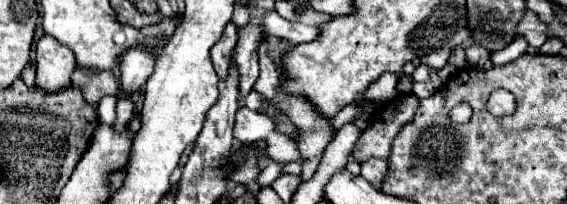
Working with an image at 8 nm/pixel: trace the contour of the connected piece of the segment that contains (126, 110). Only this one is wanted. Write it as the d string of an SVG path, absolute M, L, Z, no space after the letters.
M121 97L119 103L117 103L117 121L113 125L113 131L117 131L117 133L125 131L127 123L133 119L133 113L135 113L133 101L129 97Z

